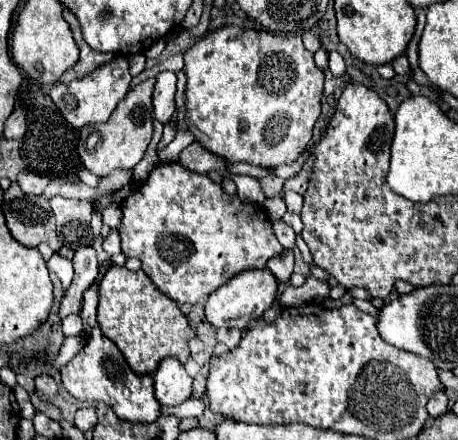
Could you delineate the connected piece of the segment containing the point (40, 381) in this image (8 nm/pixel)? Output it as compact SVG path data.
M40 375L40 377L36 377L34 383L36 383L36 391L42 393L44 397L48 397L48 399L52 399L52 397L58 395L58 385L54 383L52 377L48 377L48 375Z

